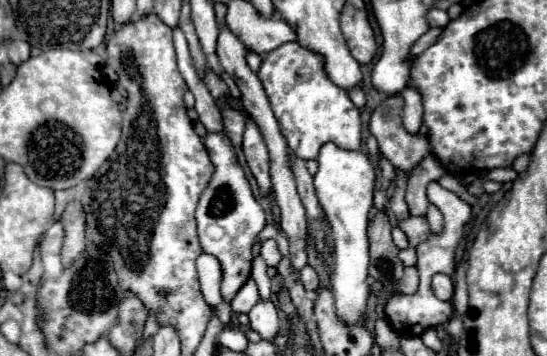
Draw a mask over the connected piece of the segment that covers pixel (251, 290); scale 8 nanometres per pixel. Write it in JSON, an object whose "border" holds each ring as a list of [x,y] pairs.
{"border":[[[250,278],[246,280],[246,284],[236,292],[236,296],[232,298],[232,310],[242,314],[242,312],[250,312],[250,308],[260,300],[258,296],[258,288],[256,282]]]}

